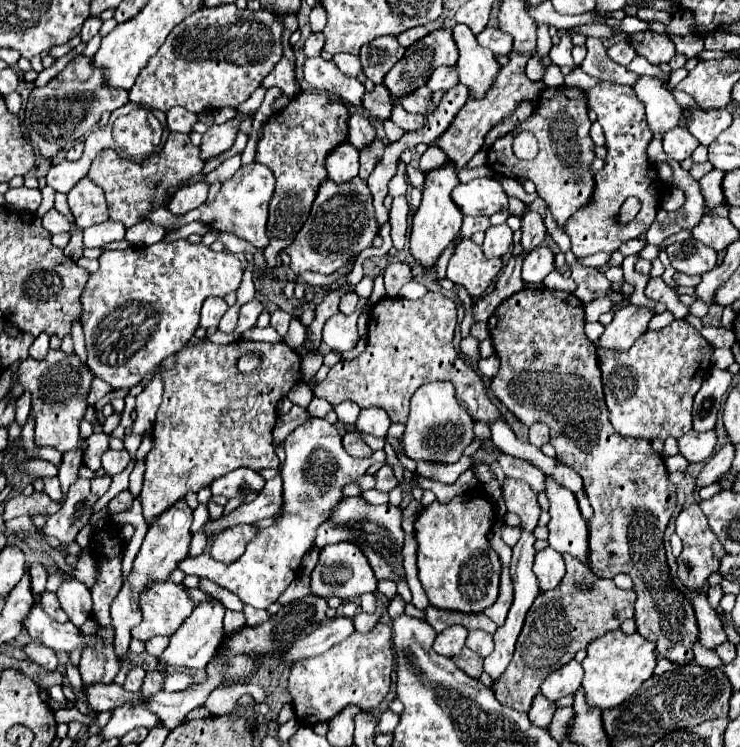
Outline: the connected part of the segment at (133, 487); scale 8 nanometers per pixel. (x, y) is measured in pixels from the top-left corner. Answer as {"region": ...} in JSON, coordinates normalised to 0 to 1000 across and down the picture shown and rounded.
{"region":[[[184,618],[178,632],[176,632],[176,661],[178,664],[186,664],[189,656],[192,656],[192,645],[195,645],[195,618]]]}

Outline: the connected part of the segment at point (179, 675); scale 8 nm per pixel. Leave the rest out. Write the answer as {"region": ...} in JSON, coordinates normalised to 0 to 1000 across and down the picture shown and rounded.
{"region":[[[232,900],[230,905],[224,905],[224,916],[222,916],[222,924],[227,926],[241,926],[241,924],[249,924],[259,918],[259,905],[257,902],[249,902],[249,900]]]}

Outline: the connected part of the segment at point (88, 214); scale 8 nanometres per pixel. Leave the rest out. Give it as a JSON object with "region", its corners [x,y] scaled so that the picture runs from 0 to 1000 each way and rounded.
{"region":[[[114,236],[92,260],[92,276],[105,305],[122,305],[146,295],[146,273],[138,252]]]}

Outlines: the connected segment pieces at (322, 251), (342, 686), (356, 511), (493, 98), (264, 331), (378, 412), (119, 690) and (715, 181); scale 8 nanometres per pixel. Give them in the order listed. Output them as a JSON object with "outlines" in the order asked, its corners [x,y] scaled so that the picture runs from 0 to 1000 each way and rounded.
{"outlines":[[[[484,236],[468,246],[451,246],[449,241],[441,241],[430,254],[414,300],[384,337],[395,345],[392,359],[397,367],[405,367],[408,361],[449,367],[473,345],[484,343],[492,332],[500,332],[508,311],[511,300],[505,292],[503,260],[495,249],[495,241],[486,241]]],[[[511,833],[500,849],[473,849],[468,857],[462,857],[435,878],[395,889],[389,926],[395,932],[400,964],[405,969],[424,972],[430,967],[443,967],[468,942],[484,942],[489,950],[508,948],[527,926],[530,894],[530,843],[519,833]]],[[[489,664],[468,667],[451,683],[451,691],[430,707],[427,731],[438,734],[441,728],[451,726],[476,726],[495,742],[505,768],[511,776],[549,776],[546,758],[543,758],[543,728],[546,728],[546,710],[543,710],[543,683],[530,675],[503,677],[492,672]]],[[[689,70],[686,72],[689,83],[684,88],[676,91],[673,102],[668,104],[668,112],[662,115],[662,120],[654,126],[651,134],[641,134],[635,131],[624,145],[622,150],[614,155],[611,166],[605,169],[605,174],[592,182],[586,187],[586,195],[597,198],[603,203],[603,209],[616,220],[616,222],[630,222],[635,217],[635,212],[651,198],[651,190],[654,190],[654,182],[657,177],[662,174],[662,169],[673,166],[673,161],[678,161],[681,155],[692,153],[695,145],[705,137],[705,134],[727,134],[727,123],[732,123],[735,112],[732,110],[719,110],[708,91],[711,91],[711,83],[716,80],[716,72],[703,72],[703,70]]],[[[362,436],[359,439],[343,438],[330,444],[327,447],[327,452],[330,455],[357,456],[368,459],[377,458],[381,455],[373,442],[370,442],[370,439],[368,439],[366,436]]],[[[497,546],[497,549],[486,552],[481,573],[489,581],[503,581],[508,586],[519,586],[527,573],[527,560],[519,546]]],[[[114,916],[114,932],[119,937],[119,945],[135,956],[141,950],[154,950],[159,945],[165,945],[168,940],[184,940],[186,929],[176,929],[170,926],[165,918],[159,916]]],[[[959,228],[954,236],[949,236],[943,241],[943,246],[946,246],[946,257],[951,262],[951,273],[957,273],[959,278],[962,276],[968,278],[968,276],[973,276],[978,270],[976,252],[973,252],[973,246],[976,246],[976,230]]]]}

